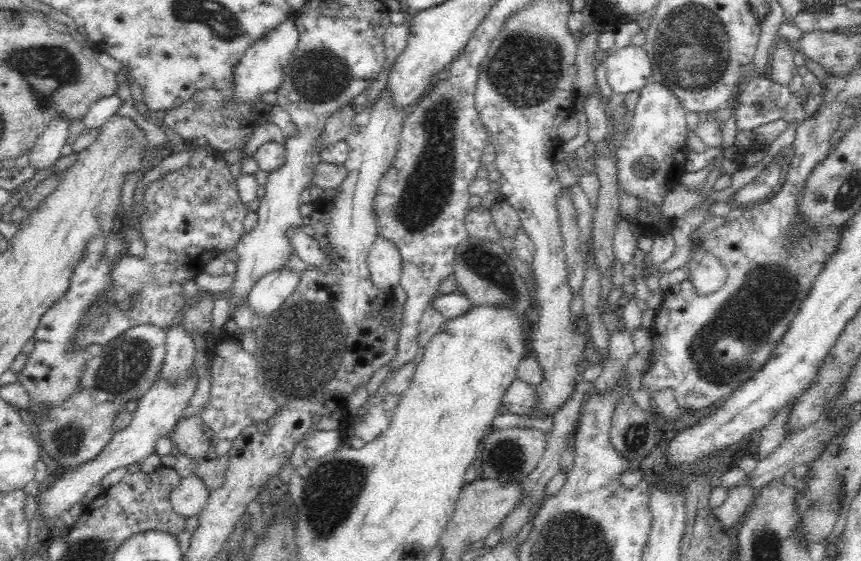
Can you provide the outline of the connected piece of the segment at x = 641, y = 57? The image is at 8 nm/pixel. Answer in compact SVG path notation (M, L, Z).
M632 42L608 56L605 65L611 90L620 94L640 90L653 76L645 48Z

